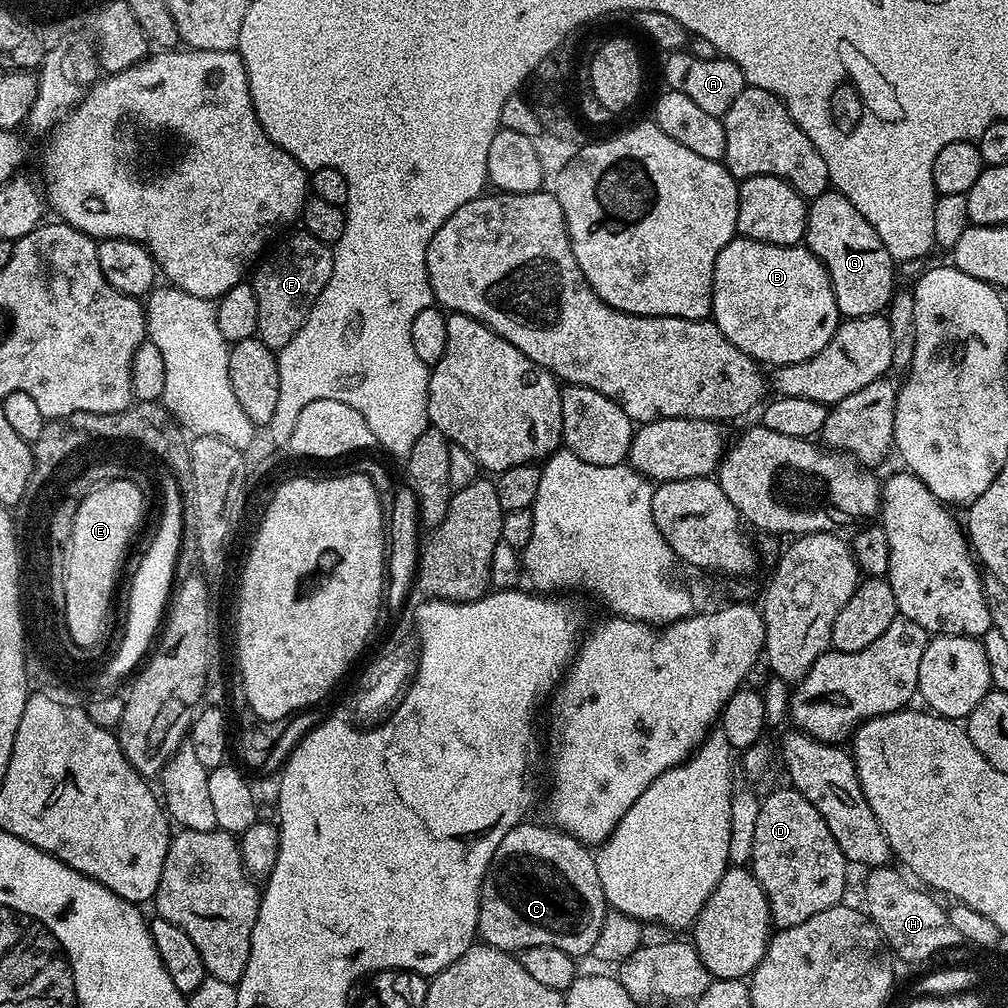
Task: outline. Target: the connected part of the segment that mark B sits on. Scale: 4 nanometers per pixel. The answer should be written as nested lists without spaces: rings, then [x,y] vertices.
[[[733,238],[726,246],[722,246],[722,250],[714,262],[711,319],[718,326],[718,330],[722,330],[725,338],[734,346],[738,346],[738,350],[742,350],[742,354],[746,354],[750,359],[764,366],[767,366],[767,364],[772,364],[771,366],[793,364],[794,362],[802,362],[806,358],[818,354],[818,350],[822,350],[822,346],[826,346],[826,342],[830,342],[830,338],[836,332],[836,328],[842,323],[842,317],[838,310],[838,302],[834,298],[834,290],[828,277],[828,271],[824,269],[823,262],[813,252],[808,251],[807,247],[804,246],[767,244],[761,240],[746,240],[743,238]]]

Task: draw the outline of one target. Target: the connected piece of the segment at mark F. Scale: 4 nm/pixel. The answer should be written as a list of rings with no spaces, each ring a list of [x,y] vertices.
[[[297,230],[270,252],[259,261],[260,269],[258,264],[256,277],[254,272],[250,283],[254,298],[258,298],[256,336],[266,347],[279,350],[294,338],[294,334],[298,334],[318,294],[322,294],[324,287],[330,282],[333,249],[309,232]]]

